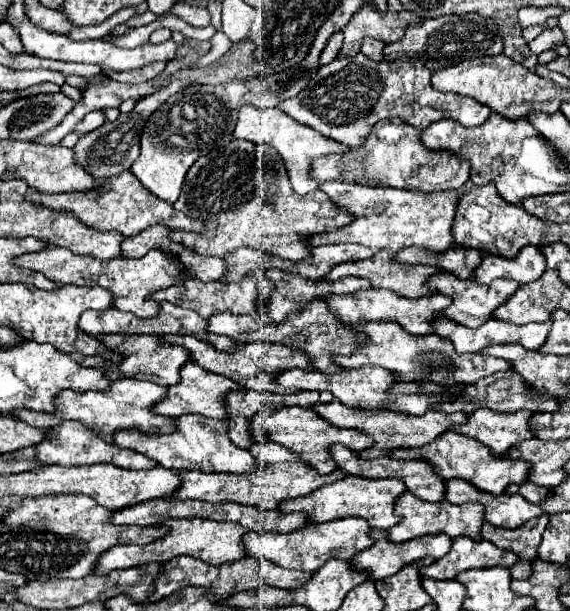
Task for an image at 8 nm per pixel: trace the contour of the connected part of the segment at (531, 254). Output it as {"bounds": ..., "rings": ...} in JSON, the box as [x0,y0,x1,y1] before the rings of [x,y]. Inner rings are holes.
{"bounds":[474,245,546,285],"rings":[[[528,245],[518,251],[514,259],[494,259],[494,255],[484,255],[482,263],[474,269],[474,281],[480,285],[488,285],[494,279],[512,279],[518,283],[530,283],[540,279],[546,271],[546,261],[538,247]]]}

